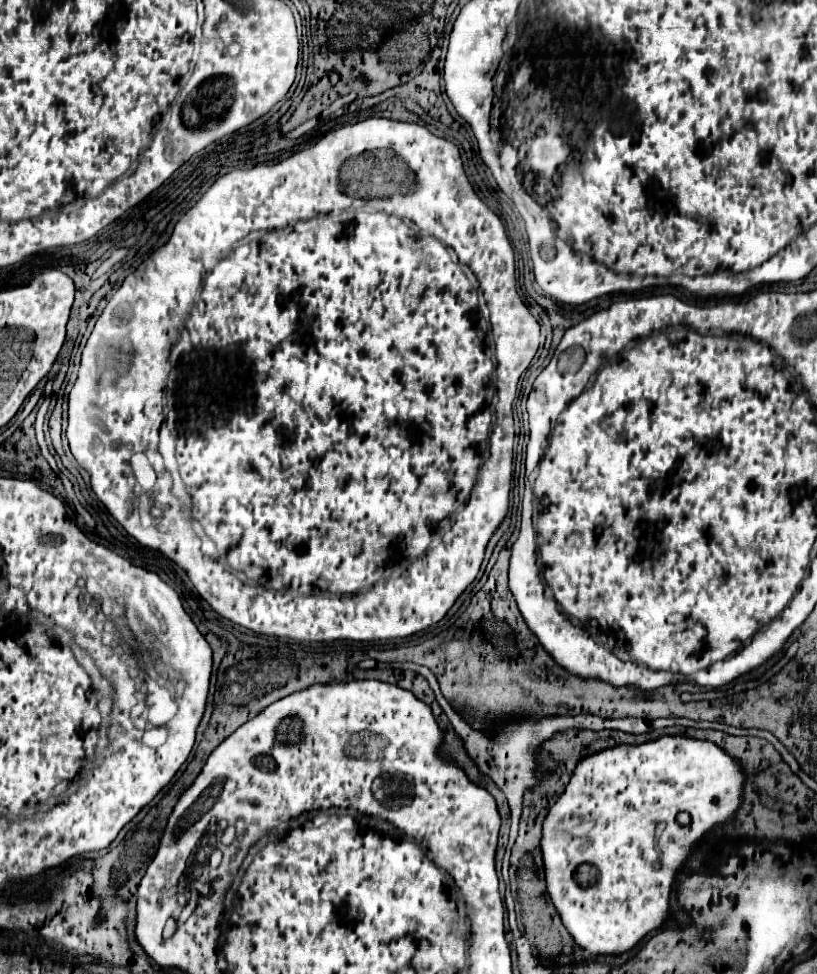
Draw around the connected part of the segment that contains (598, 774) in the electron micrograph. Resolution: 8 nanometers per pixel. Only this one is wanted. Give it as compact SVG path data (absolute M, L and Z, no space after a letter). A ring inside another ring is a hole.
M660 737L656 741L648 741L642 745L618 745L614 749L606 749L602 753L594 753L594 757L586 757L586 761L578 763L578 769L574 771L564 795L552 805L546 821L544 821L544 835L542 835L542 855L544 855L544 869L546 869L546 885L548 893L552 897L554 907L560 913L562 923L574 937L574 941L590 951L592 955L618 955L628 949L632 949L644 935L650 931L658 929L664 919L668 917L668 907L670 907L670 889L674 875L686 861L686 857L692 853L694 843L708 833L714 825L724 823L732 819L732 813L736 813L738 807L738 797L742 795L742 769L722 753L722 749L716 749L716 745L710 745L710 741L698 741L698 739L686 739L686 737ZM688 811L692 821L688 827L680 827L676 817Z

